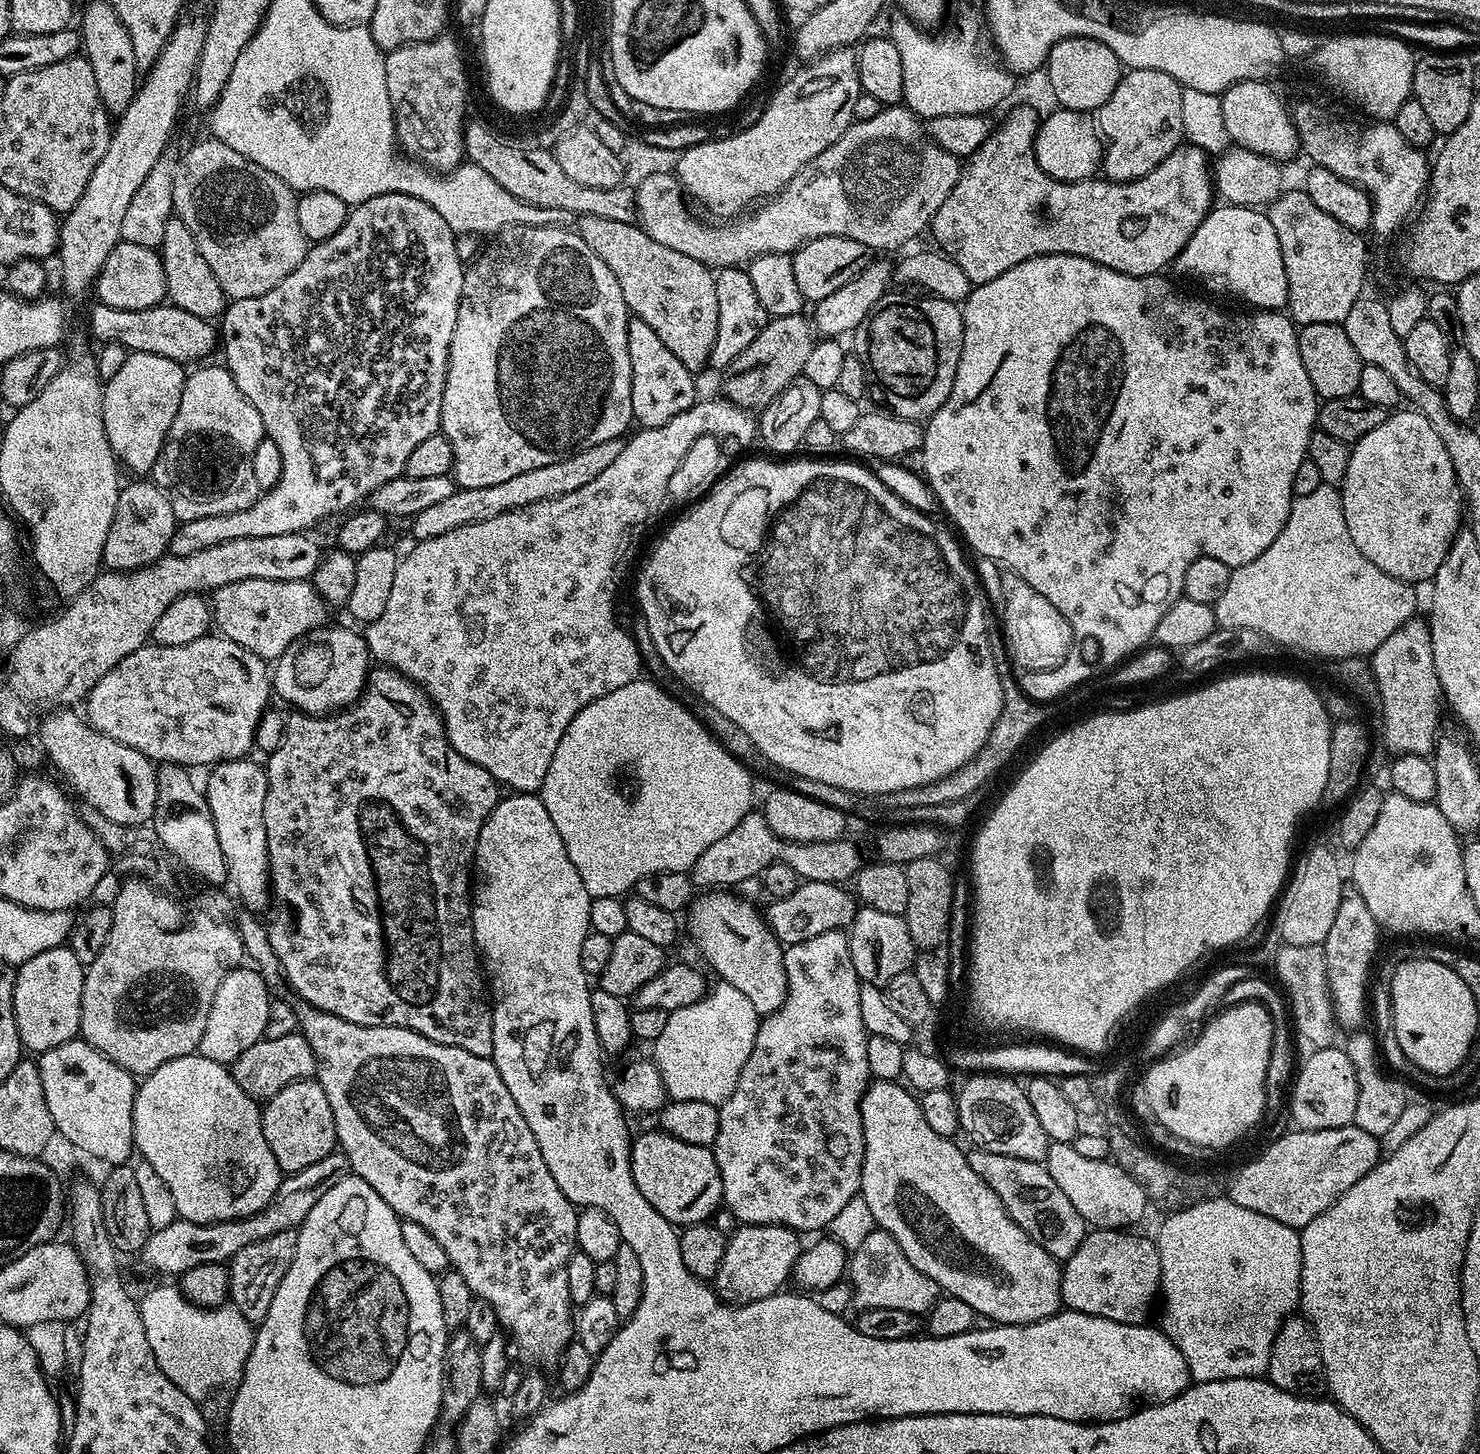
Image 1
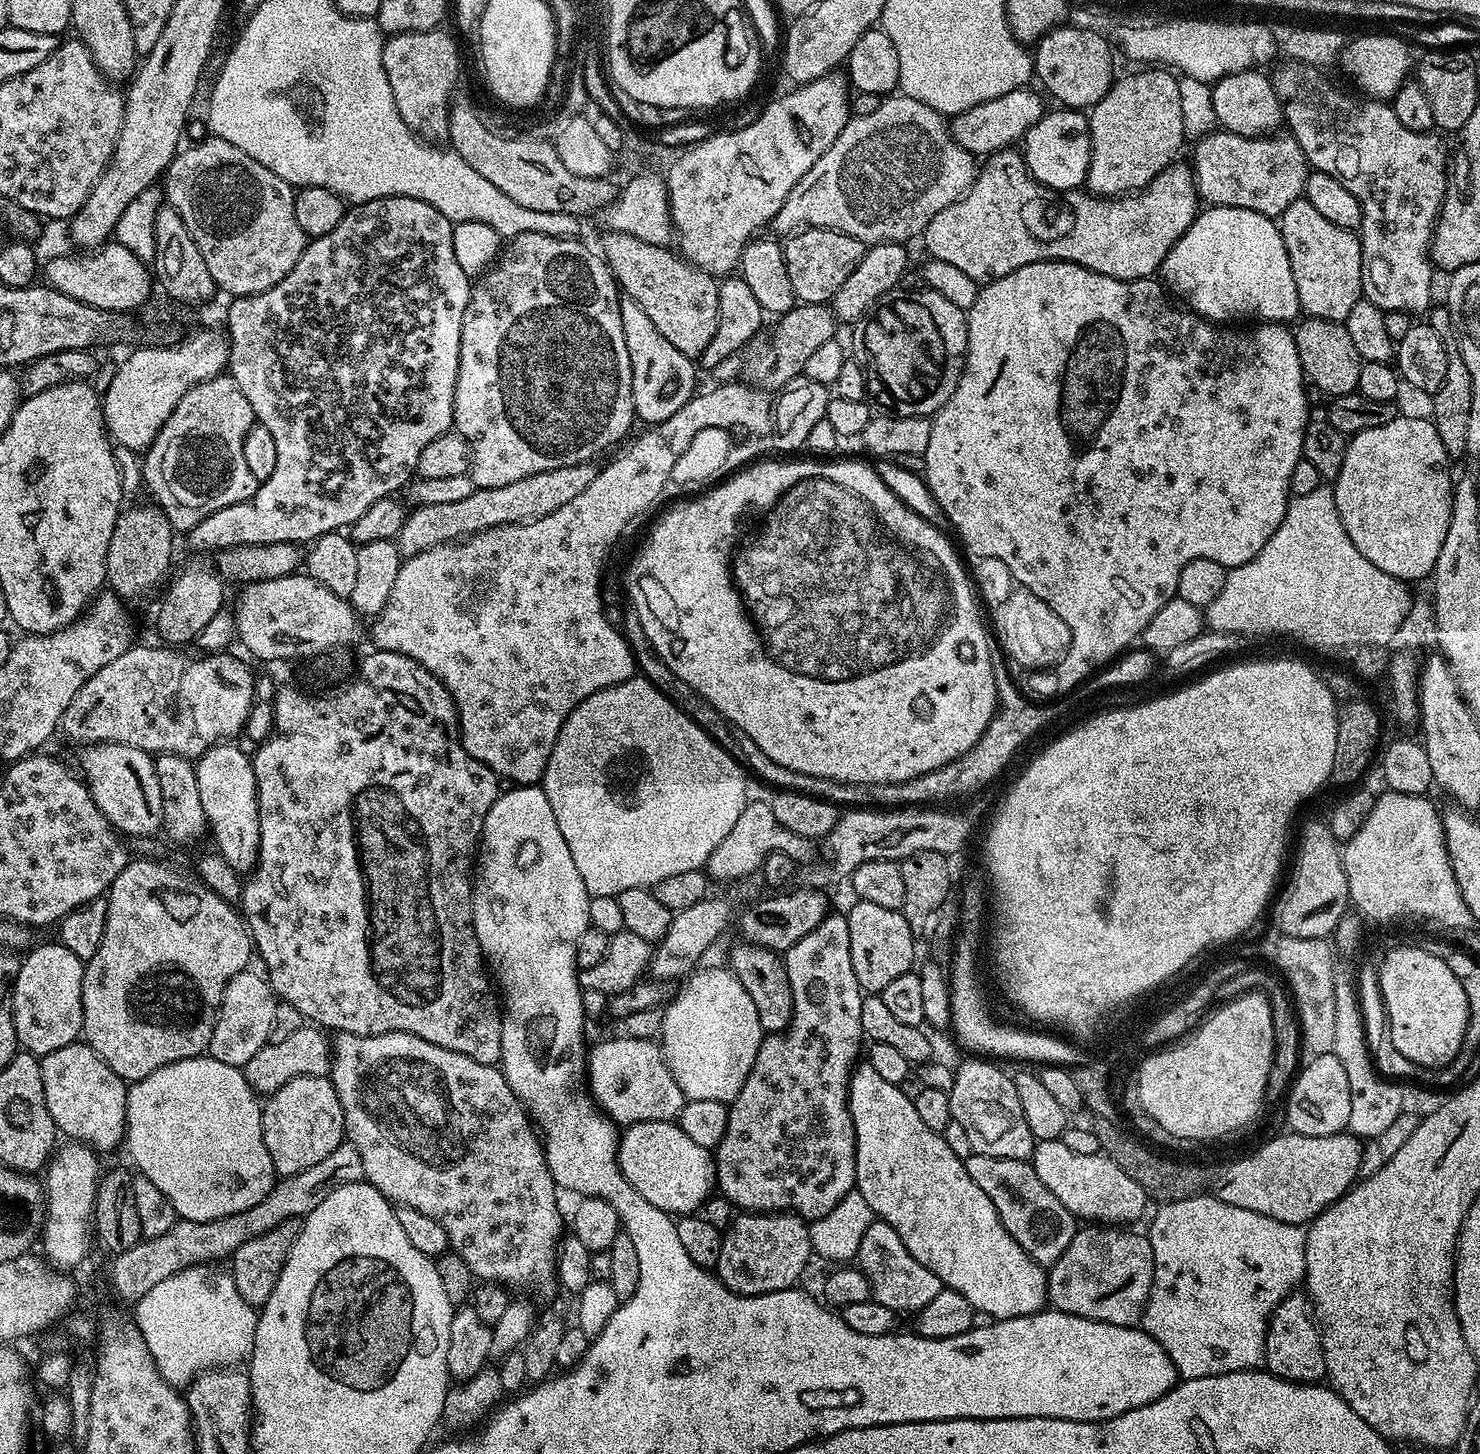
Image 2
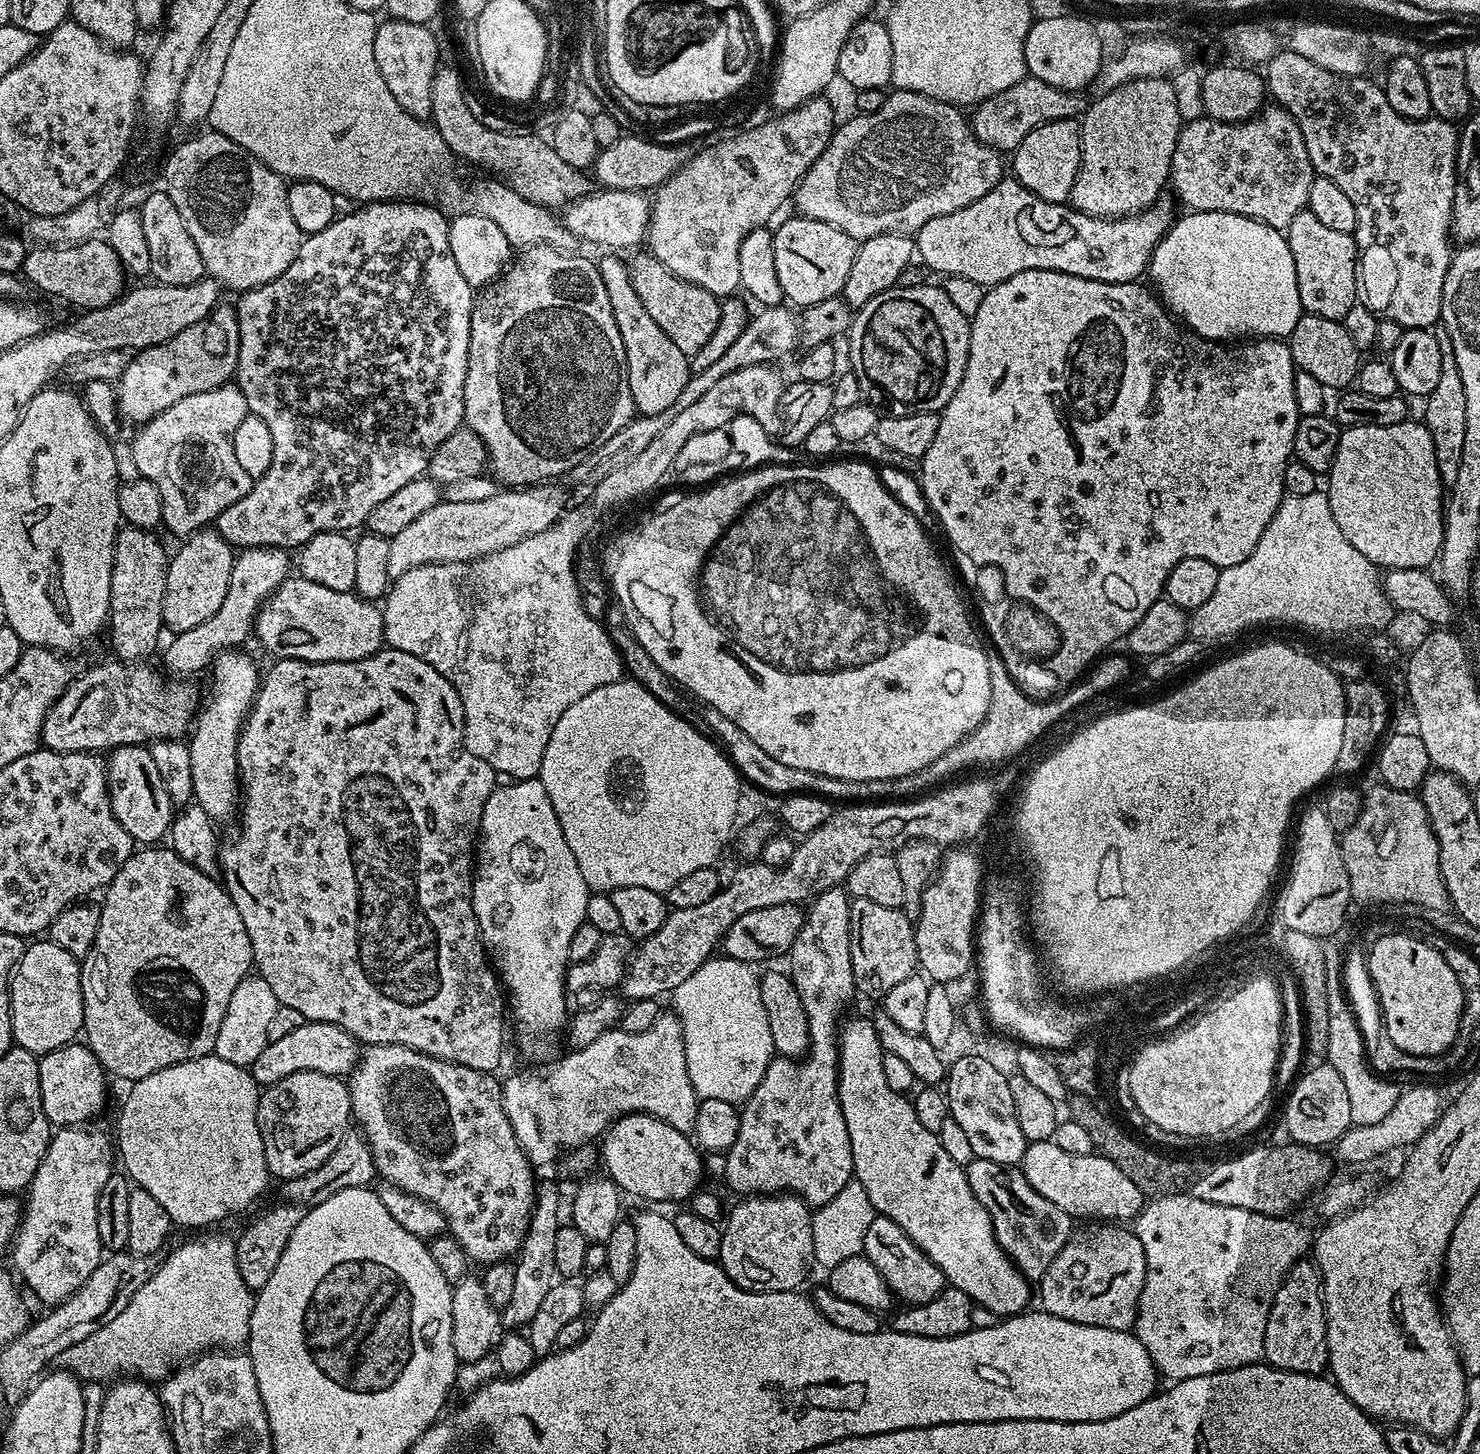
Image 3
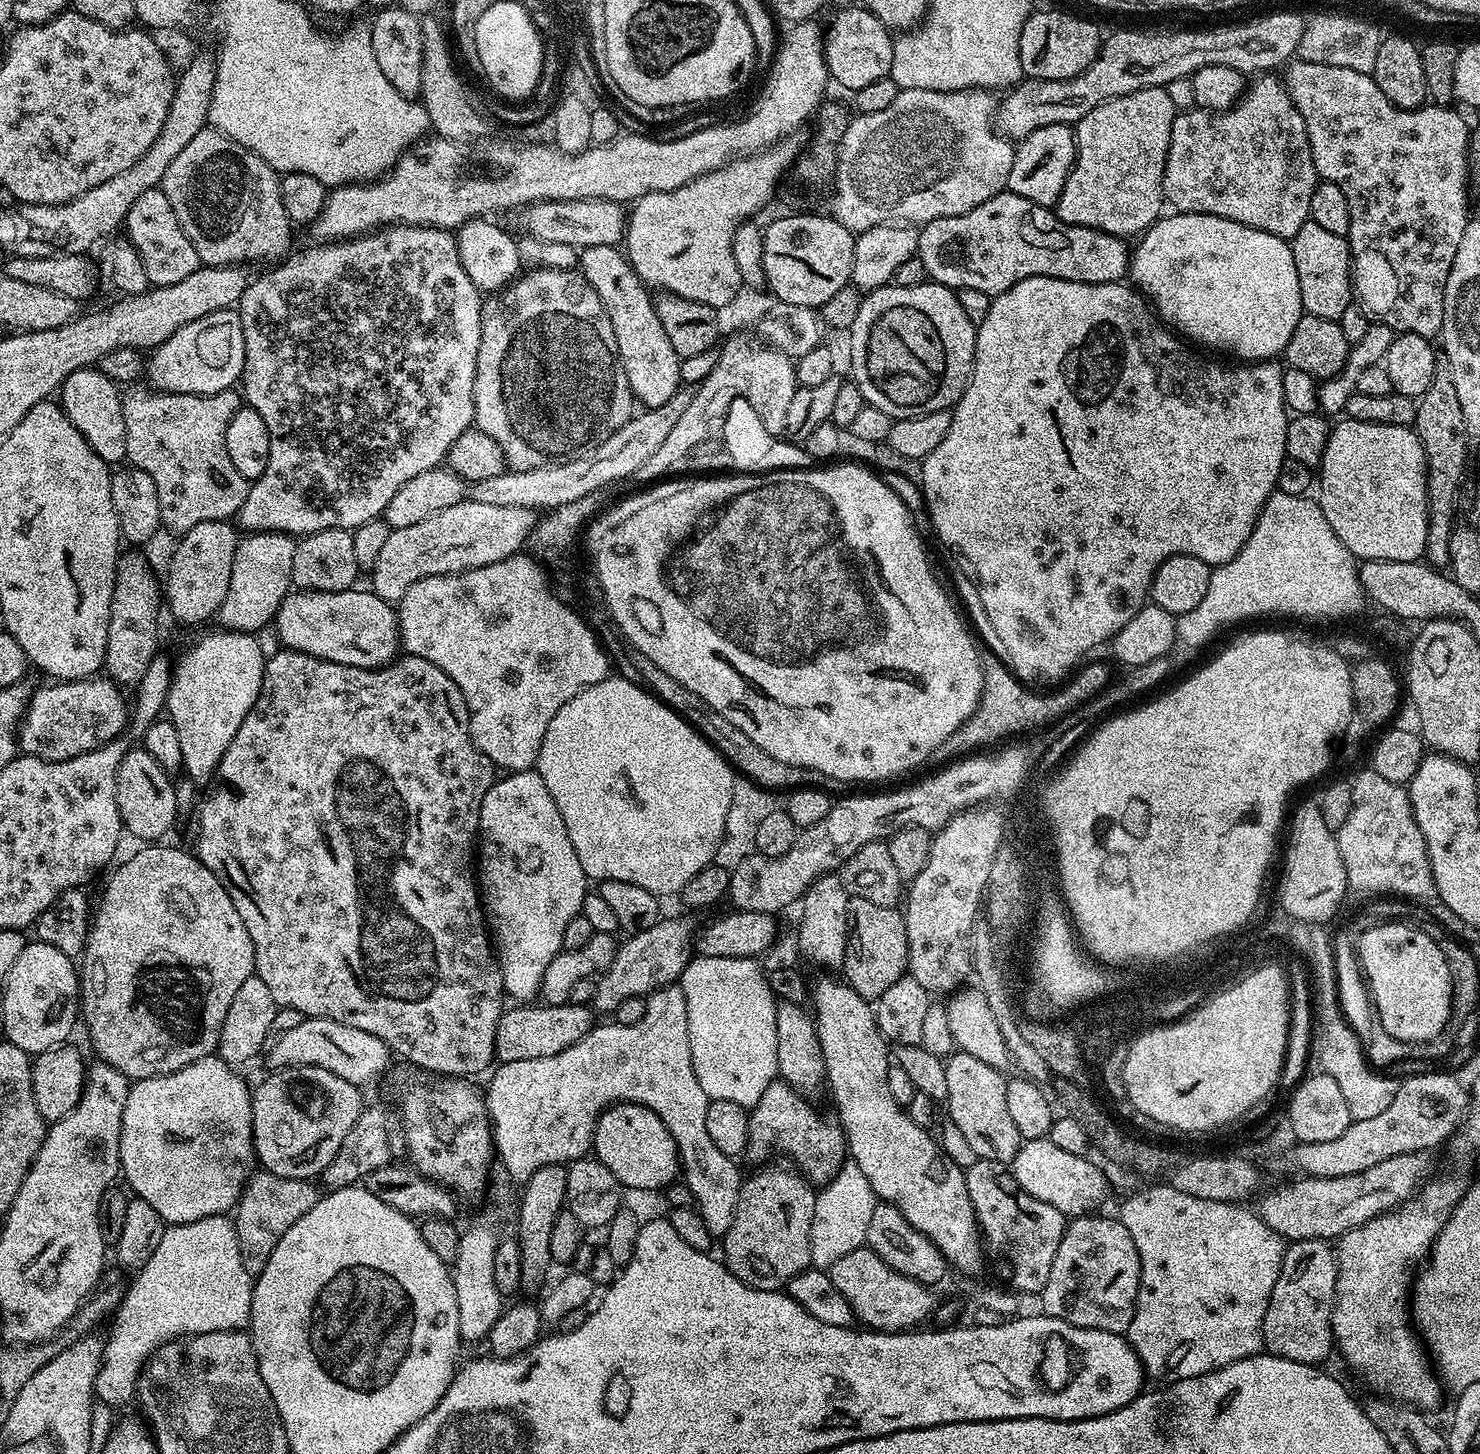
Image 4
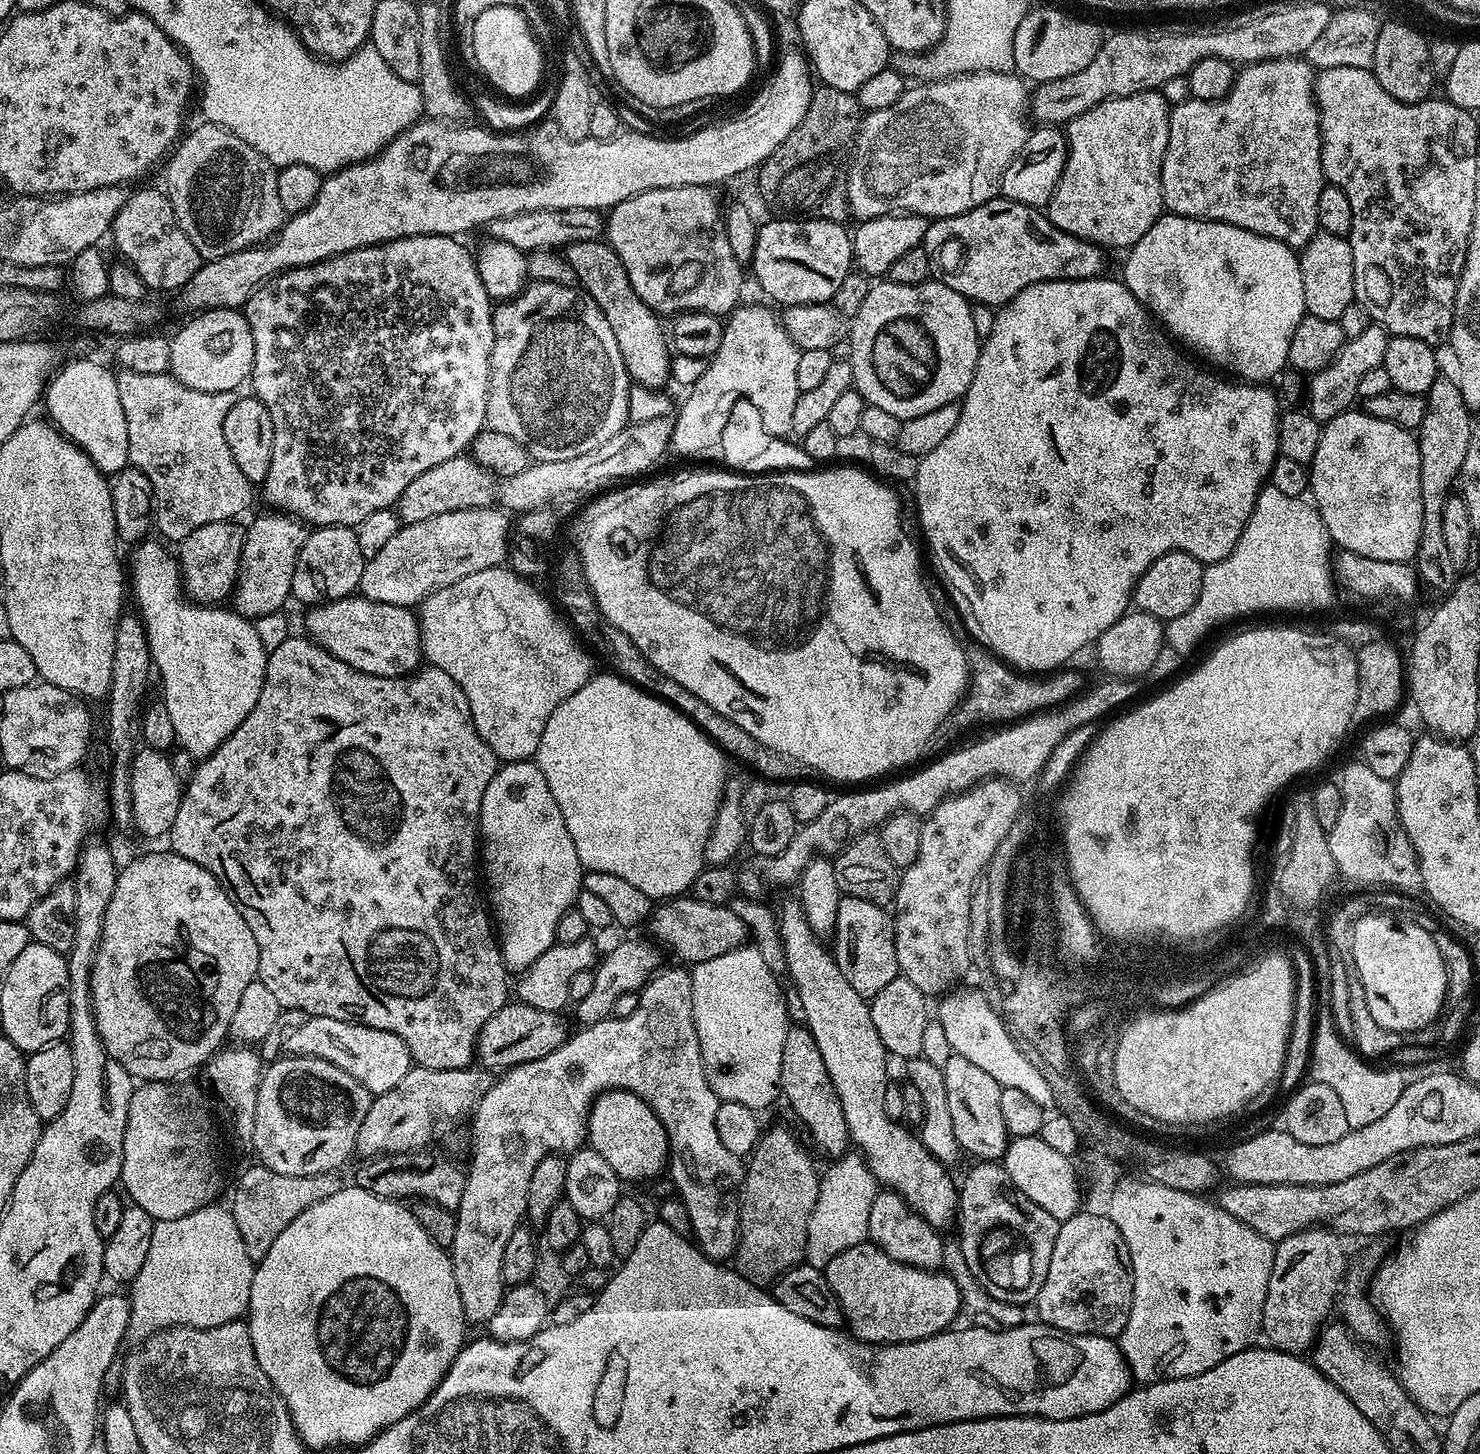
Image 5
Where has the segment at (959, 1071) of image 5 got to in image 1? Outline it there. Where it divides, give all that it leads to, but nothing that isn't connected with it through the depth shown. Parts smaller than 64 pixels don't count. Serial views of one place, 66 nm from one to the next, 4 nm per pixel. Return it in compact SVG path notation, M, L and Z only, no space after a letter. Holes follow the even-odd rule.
M972 1074L967 1077L968 1081L965 1082L961 1088L958 1088L958 1095L956 1101L958 1102L958 1114L960 1115L960 1126L963 1135L968 1135L971 1142L977 1148L985 1148L994 1154L1006 1154L1010 1158L1022 1158L1023 1160L1039 1160L1043 1161L1047 1154L1048 1145L1050 1143L1046 1130L1042 1130L1042 1125L1038 1122L1038 1117L1034 1114L1034 1109L1030 1106L1030 1098L1027 1091L1023 1087L1020 1088L1015 1084L1017 1082L1011 1075L997 1075L997 1074Z

